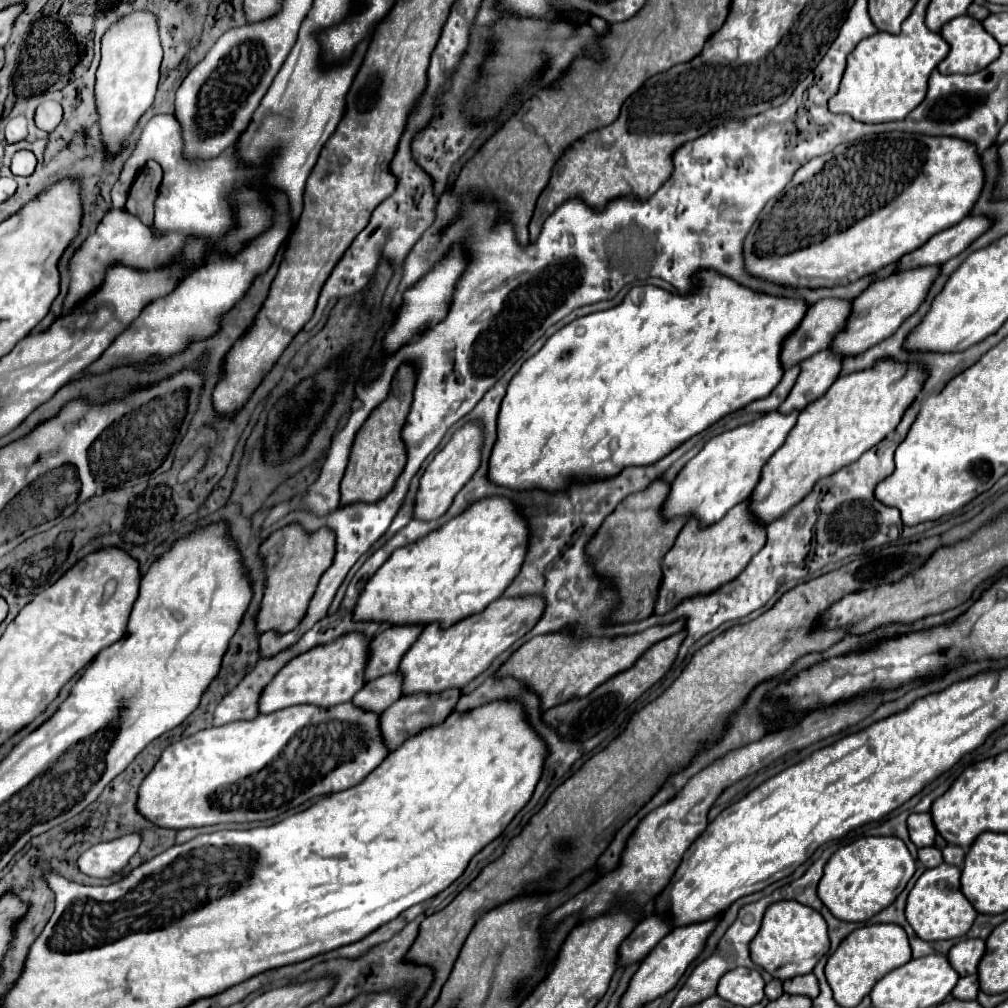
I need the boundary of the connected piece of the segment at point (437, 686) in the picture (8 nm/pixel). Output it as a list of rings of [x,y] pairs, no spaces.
[[[499,597],[489,603],[481,613],[475,613],[449,629],[441,629],[437,623],[427,625],[417,643],[403,655],[399,669],[403,671],[403,695],[409,693],[441,693],[445,689],[465,687],[477,675],[481,675],[491,661],[521,639],[539,621],[543,613],[543,599],[523,597],[507,599]]]

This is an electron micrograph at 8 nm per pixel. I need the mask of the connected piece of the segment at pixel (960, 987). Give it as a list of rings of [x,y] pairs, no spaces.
[[[971,975],[971,977],[959,977],[959,983],[955,985],[955,991],[951,991],[953,997],[957,999],[975,999],[979,993],[979,983],[977,983],[977,975]]]

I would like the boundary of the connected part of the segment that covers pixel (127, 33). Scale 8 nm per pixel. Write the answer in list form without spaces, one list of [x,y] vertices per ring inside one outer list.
[[[139,11],[121,17],[101,37],[101,65],[97,69],[95,97],[99,123],[111,153],[119,149],[119,141],[133,131],[139,117],[151,107],[159,83],[161,57],[163,51],[159,43],[159,27],[151,11]]]

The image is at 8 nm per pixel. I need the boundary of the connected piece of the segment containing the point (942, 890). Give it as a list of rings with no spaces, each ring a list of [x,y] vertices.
[[[941,863],[935,869],[927,869],[917,879],[915,887],[911,889],[911,893],[907,897],[905,915],[907,915],[909,925],[917,933],[917,937],[921,937],[923,941],[955,939],[955,937],[965,935],[971,929],[971,925],[977,917],[977,911],[971,907],[971,903],[961,893],[959,877],[961,877],[961,871],[957,867]]]

